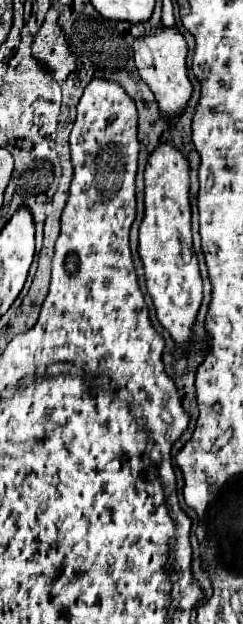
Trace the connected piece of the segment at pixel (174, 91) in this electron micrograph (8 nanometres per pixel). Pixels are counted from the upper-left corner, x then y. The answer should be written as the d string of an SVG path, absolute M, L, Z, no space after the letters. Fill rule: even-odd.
M160 25L160 27L156 27L154 33L150 33L146 37L138 37L134 41L134 61L136 61L138 73L148 83L162 113L170 119L184 109L186 101L192 95L192 85L190 85L190 79L186 73L186 55L188 55L188 47L186 47L184 35L176 27ZM140 39L144 39L142 45L140 45Z

